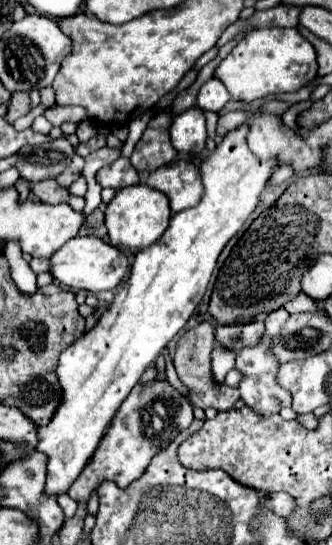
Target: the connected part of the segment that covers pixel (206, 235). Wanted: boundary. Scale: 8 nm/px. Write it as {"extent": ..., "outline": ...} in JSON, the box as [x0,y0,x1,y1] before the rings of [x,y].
{"extent":[36,124,278,494],"outline":[[[240,124],[230,130],[220,144],[200,162],[200,174],[204,184],[204,194],[198,206],[182,210],[172,216],[170,228],[164,236],[152,244],[150,248],[136,254],[130,278],[122,284],[120,292],[116,294],[114,302],[106,308],[98,324],[86,332],[74,346],[66,348],[58,360],[58,380],[62,384],[64,396],[62,404],[58,406],[52,422],[46,428],[40,428],[40,442],[36,450],[48,454],[48,480],[46,480],[46,494],[64,494],[84,470],[88,458],[94,454],[100,438],[104,436],[106,426],[114,418],[116,410],[130,394],[130,390],[138,384],[142,372],[154,362],[154,358],[166,348],[166,344],[186,326],[188,318],[192,316],[194,308],[200,304],[216,260],[228,240],[242,228],[246,218],[254,212],[260,202],[260,194],[266,188],[272,172],[278,168],[278,160],[260,160],[254,156],[246,144],[248,126]]]}

